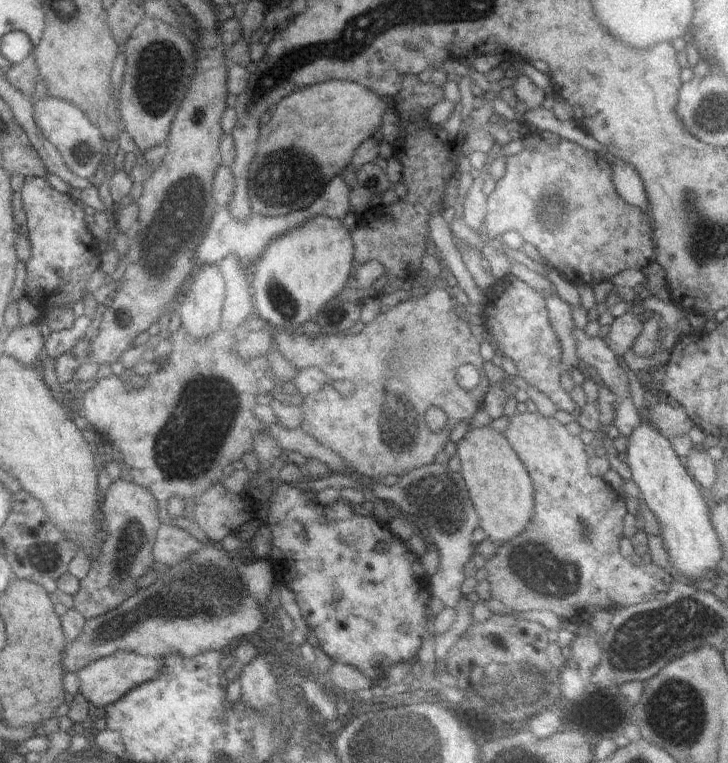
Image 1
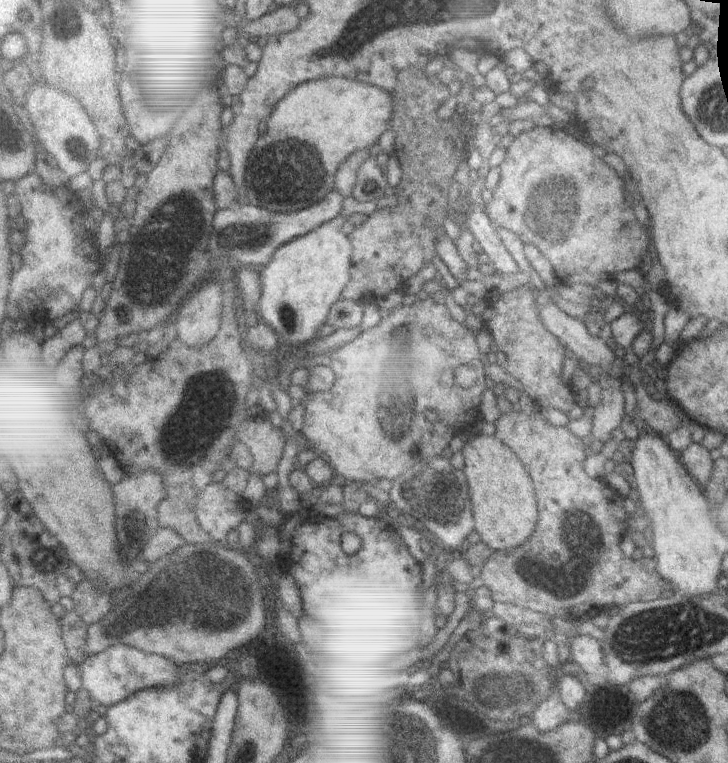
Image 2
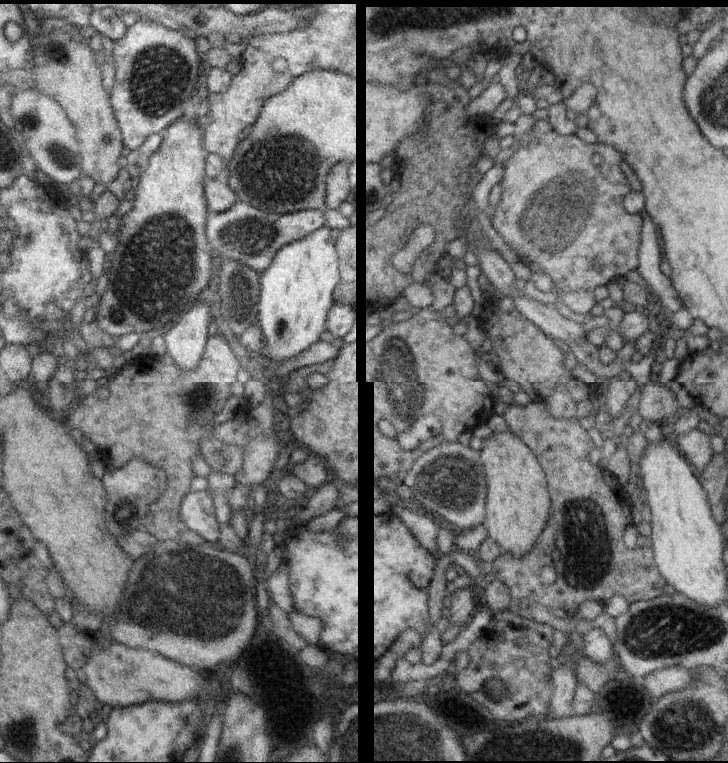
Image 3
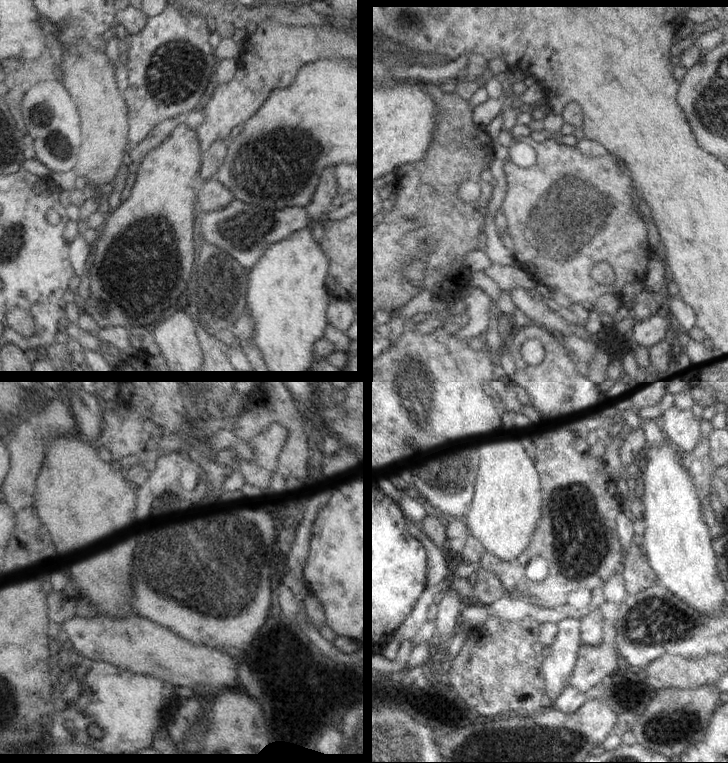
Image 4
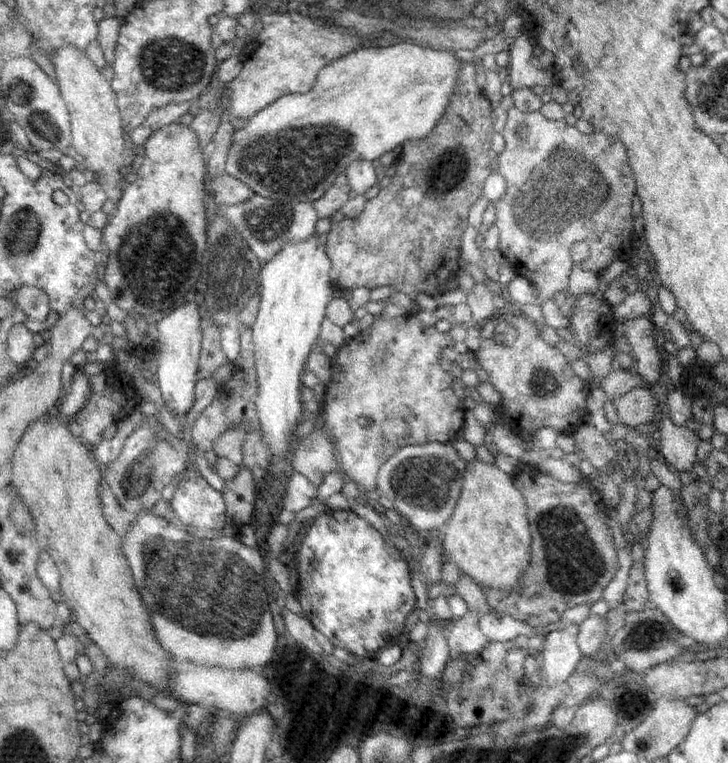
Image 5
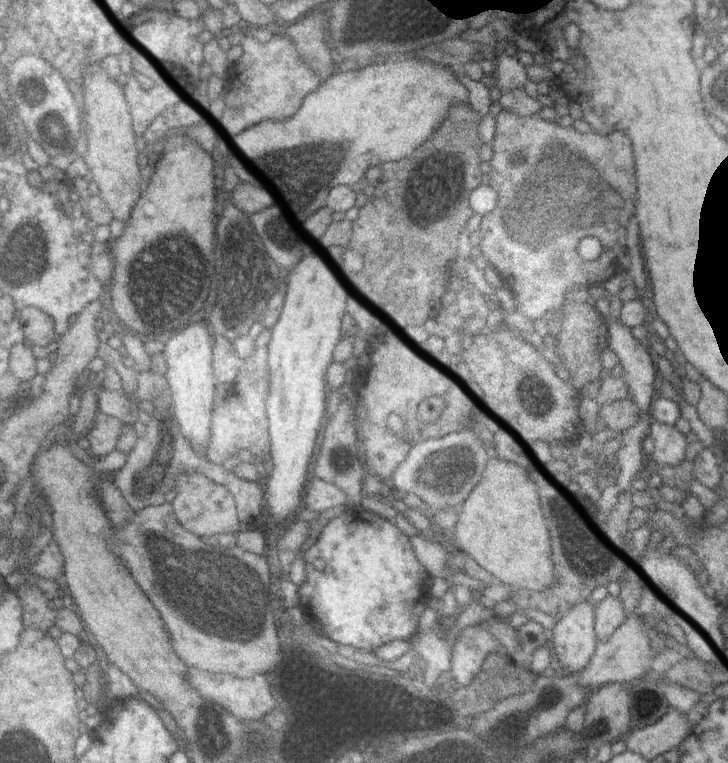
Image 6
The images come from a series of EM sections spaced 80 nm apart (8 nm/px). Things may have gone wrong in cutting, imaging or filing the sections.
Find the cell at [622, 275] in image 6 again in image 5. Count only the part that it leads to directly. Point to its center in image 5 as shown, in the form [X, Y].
[642, 335]

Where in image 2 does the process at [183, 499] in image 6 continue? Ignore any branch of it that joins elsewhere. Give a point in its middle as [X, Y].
[219, 511]

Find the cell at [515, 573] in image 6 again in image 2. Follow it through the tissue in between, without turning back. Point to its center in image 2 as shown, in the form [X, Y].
[503, 494]

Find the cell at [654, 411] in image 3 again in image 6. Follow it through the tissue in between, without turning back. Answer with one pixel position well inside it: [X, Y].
[621, 416]

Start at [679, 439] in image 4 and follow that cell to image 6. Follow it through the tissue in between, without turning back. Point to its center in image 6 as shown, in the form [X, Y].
[669, 443]

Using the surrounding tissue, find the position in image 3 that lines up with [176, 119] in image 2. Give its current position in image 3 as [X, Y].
[166, 125]

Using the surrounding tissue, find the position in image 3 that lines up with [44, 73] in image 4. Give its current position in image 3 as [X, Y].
[24, 76]

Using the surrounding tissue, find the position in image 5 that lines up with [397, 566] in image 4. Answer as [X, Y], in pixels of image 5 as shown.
[381, 583]

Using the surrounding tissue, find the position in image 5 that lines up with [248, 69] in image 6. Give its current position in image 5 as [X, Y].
[262, 51]

